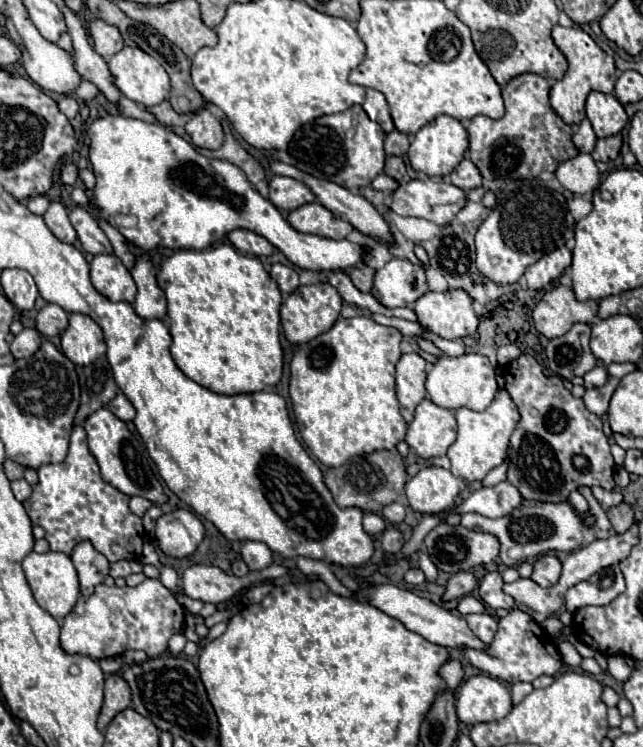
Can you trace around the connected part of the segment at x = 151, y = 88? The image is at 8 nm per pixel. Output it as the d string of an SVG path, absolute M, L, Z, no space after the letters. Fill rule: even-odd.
M123 47L107 63L115 85L127 99L151 107L169 97L167 71L139 47Z

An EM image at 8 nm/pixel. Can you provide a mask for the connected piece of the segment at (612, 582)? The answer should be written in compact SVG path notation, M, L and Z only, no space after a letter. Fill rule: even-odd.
M611 565L597 571L587 581L573 585L565 593L565 605L571 613L587 605L607 605L623 591L625 591L623 573L617 565Z

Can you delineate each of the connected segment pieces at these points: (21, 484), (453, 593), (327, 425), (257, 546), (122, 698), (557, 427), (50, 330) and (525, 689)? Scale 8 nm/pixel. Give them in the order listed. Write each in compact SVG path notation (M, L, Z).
M25 479L13 481L13 483L11 483L11 489L13 489L13 493L15 493L15 497L17 497L19 501L25 501L25 499L31 495L31 485L29 485Z
M461 571L455 573L449 583L447 583L447 591L445 591L445 599L461 599L465 595L469 595L473 589L477 587L477 577L469 571Z
M359 315L353 319L337 319L329 331L301 345L293 355L289 395L295 421L301 439L325 467L341 467L355 455L395 449L405 439L407 423L399 413L399 401L395 397L395 363L401 357L401 341L403 335L397 329L383 327L371 317Z
M245 541L241 547L241 557L249 569L265 569L273 563L273 553L265 543Z
M113 673L105 679L105 703L103 709L99 713L99 721L97 721L97 729L105 731L105 727L109 725L109 721L123 709L127 709L131 705L131 691L127 681Z
M521 355L505 371L505 389L511 395L521 415L509 443L507 479L511 481L511 485L519 489L523 499L569 503L569 493L575 491L579 485L601 485L603 489L615 489L613 481L615 463L609 453L609 443L603 433L603 423L595 413L591 413L585 407L583 399L573 397L571 391L565 389L561 377L557 375L547 377L541 365L535 361L535 357Z
M47 303L37 315L37 331L45 337L61 335L67 329L67 319L69 315L59 305Z
M515 683L511 687L511 697L513 697L513 703L519 705L519 701L523 701L523 697L527 697L527 693L533 691L533 685L531 683Z

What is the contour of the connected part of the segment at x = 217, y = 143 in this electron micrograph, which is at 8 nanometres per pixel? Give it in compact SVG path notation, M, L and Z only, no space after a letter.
M207 109L195 113L185 125L185 131L191 141L203 149L219 149L223 143L223 127Z

